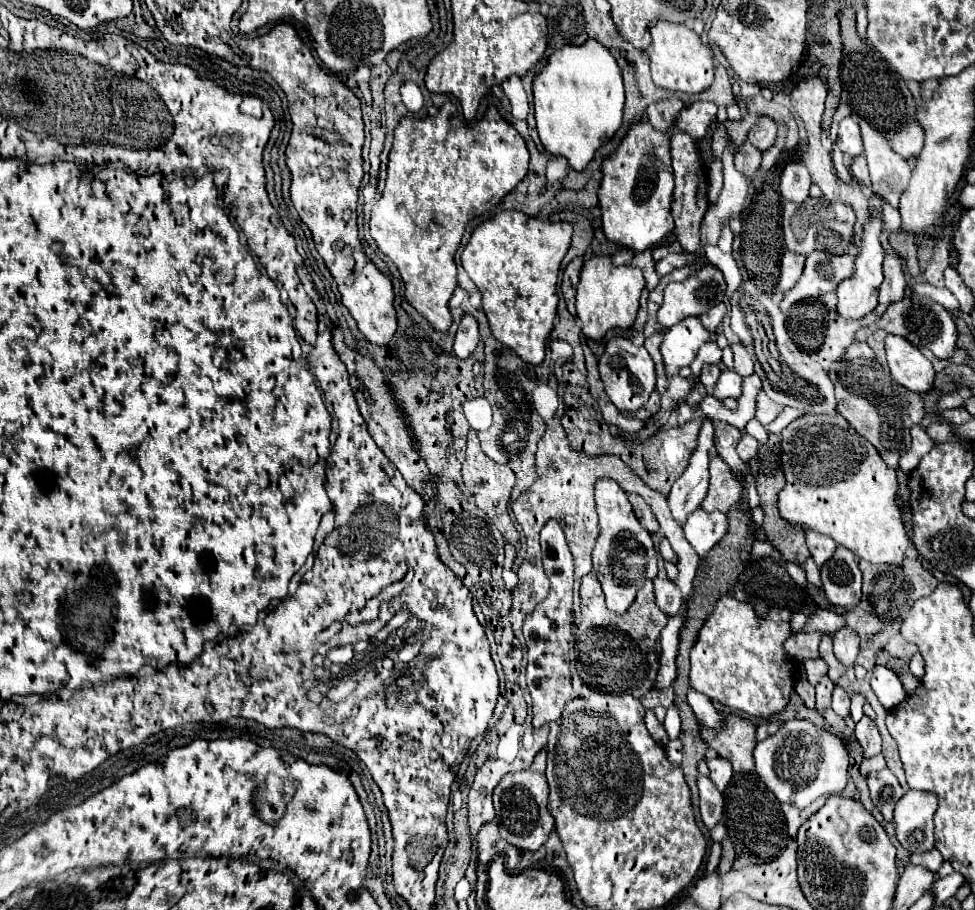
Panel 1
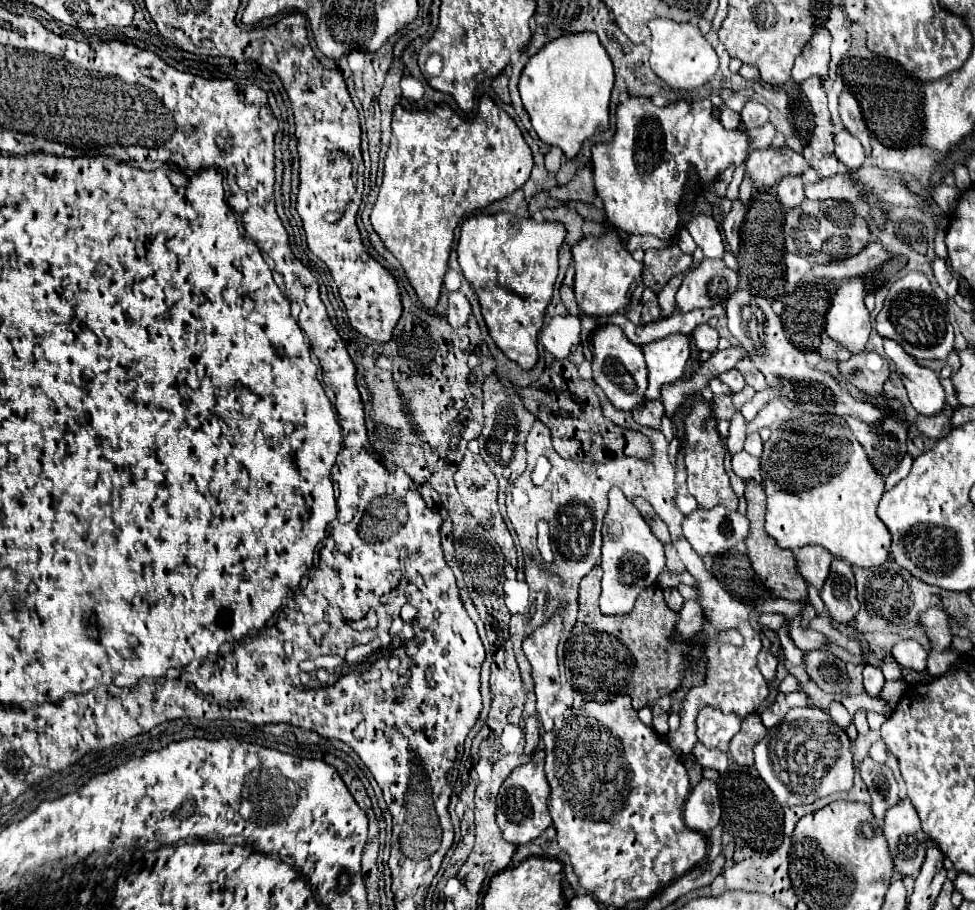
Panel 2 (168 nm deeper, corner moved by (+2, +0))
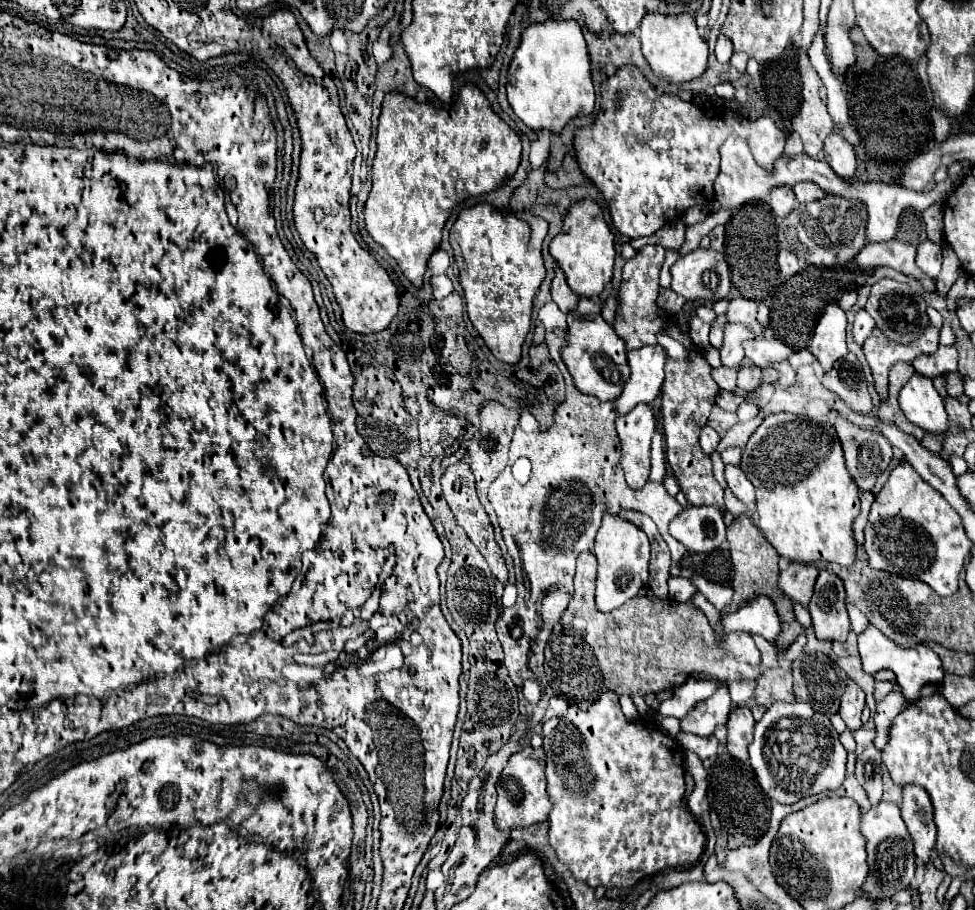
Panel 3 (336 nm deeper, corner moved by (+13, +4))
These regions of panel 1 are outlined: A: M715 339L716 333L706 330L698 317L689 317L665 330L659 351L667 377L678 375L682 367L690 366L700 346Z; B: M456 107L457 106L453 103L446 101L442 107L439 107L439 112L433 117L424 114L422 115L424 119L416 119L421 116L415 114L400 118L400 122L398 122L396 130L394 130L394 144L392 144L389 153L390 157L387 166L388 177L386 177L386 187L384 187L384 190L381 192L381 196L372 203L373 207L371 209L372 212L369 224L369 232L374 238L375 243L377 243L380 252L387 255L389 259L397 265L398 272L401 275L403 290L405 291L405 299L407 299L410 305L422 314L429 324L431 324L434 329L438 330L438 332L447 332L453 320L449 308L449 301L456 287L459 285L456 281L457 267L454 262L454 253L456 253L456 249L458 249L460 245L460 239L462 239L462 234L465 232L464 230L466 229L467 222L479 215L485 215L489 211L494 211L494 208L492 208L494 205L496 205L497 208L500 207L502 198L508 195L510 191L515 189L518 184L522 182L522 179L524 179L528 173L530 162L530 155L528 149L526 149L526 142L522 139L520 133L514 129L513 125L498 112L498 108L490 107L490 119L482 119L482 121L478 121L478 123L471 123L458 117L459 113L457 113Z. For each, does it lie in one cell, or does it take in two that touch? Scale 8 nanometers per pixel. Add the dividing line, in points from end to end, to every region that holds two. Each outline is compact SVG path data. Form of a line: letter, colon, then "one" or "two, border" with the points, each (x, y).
A: one
B: one

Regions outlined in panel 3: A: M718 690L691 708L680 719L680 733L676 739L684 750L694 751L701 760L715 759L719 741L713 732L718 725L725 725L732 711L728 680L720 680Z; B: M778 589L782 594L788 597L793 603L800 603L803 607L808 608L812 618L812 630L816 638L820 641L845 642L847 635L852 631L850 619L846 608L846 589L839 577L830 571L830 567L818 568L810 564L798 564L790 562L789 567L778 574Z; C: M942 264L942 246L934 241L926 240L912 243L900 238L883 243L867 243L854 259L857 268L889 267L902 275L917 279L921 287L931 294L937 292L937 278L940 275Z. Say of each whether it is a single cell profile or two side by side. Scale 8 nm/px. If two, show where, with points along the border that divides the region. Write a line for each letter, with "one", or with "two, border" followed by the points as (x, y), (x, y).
A: two, border (680, 732), (691, 732), (701, 736), (712, 735)
B: two, border (820, 568), (813, 585), (812, 595), (807, 603), (808, 607)
C: two, border (915, 243), (914, 263), (929, 277), (936, 278)

